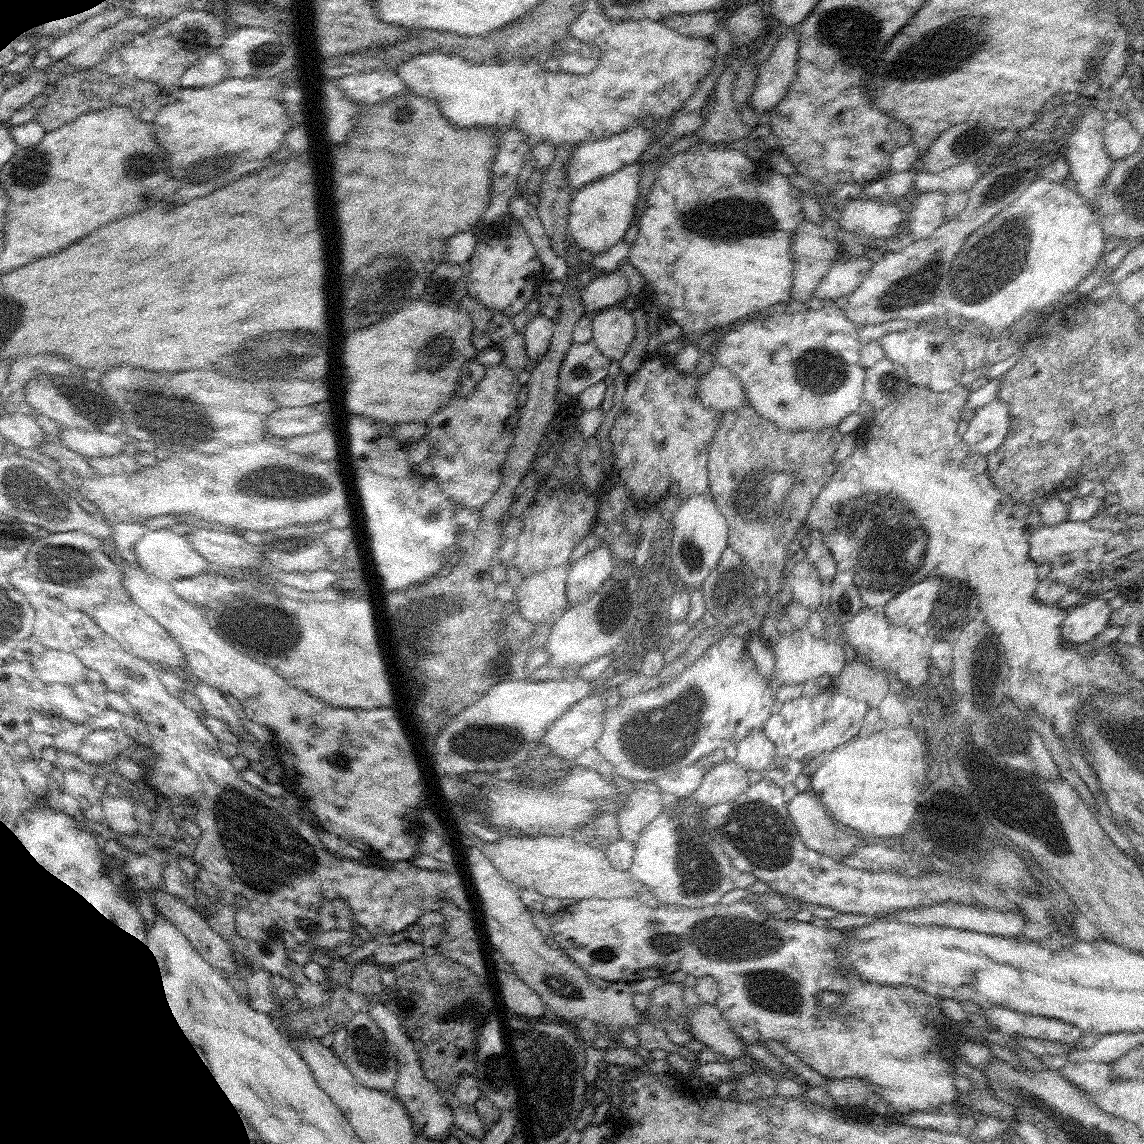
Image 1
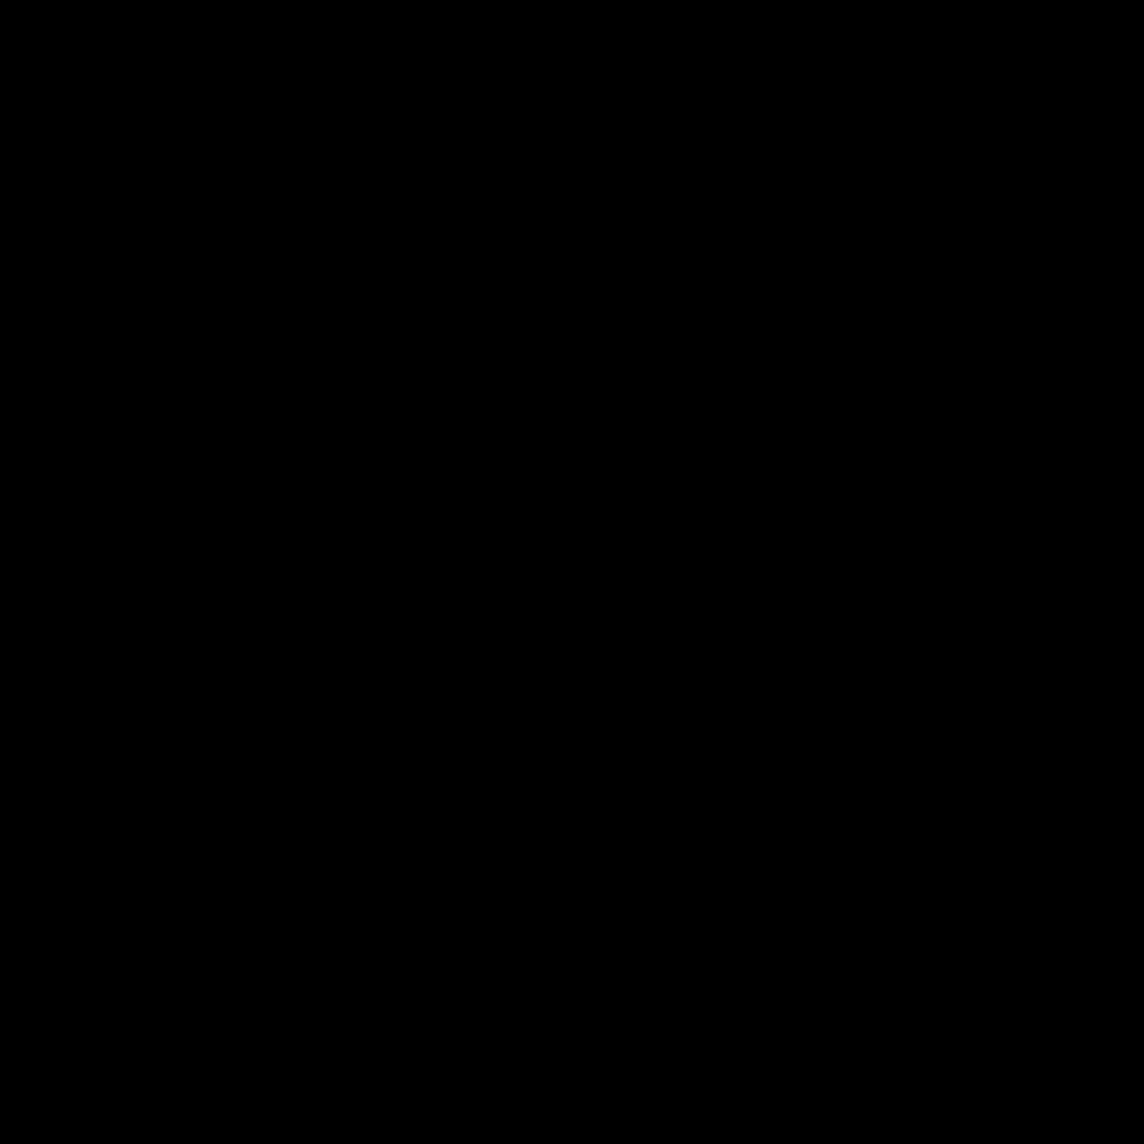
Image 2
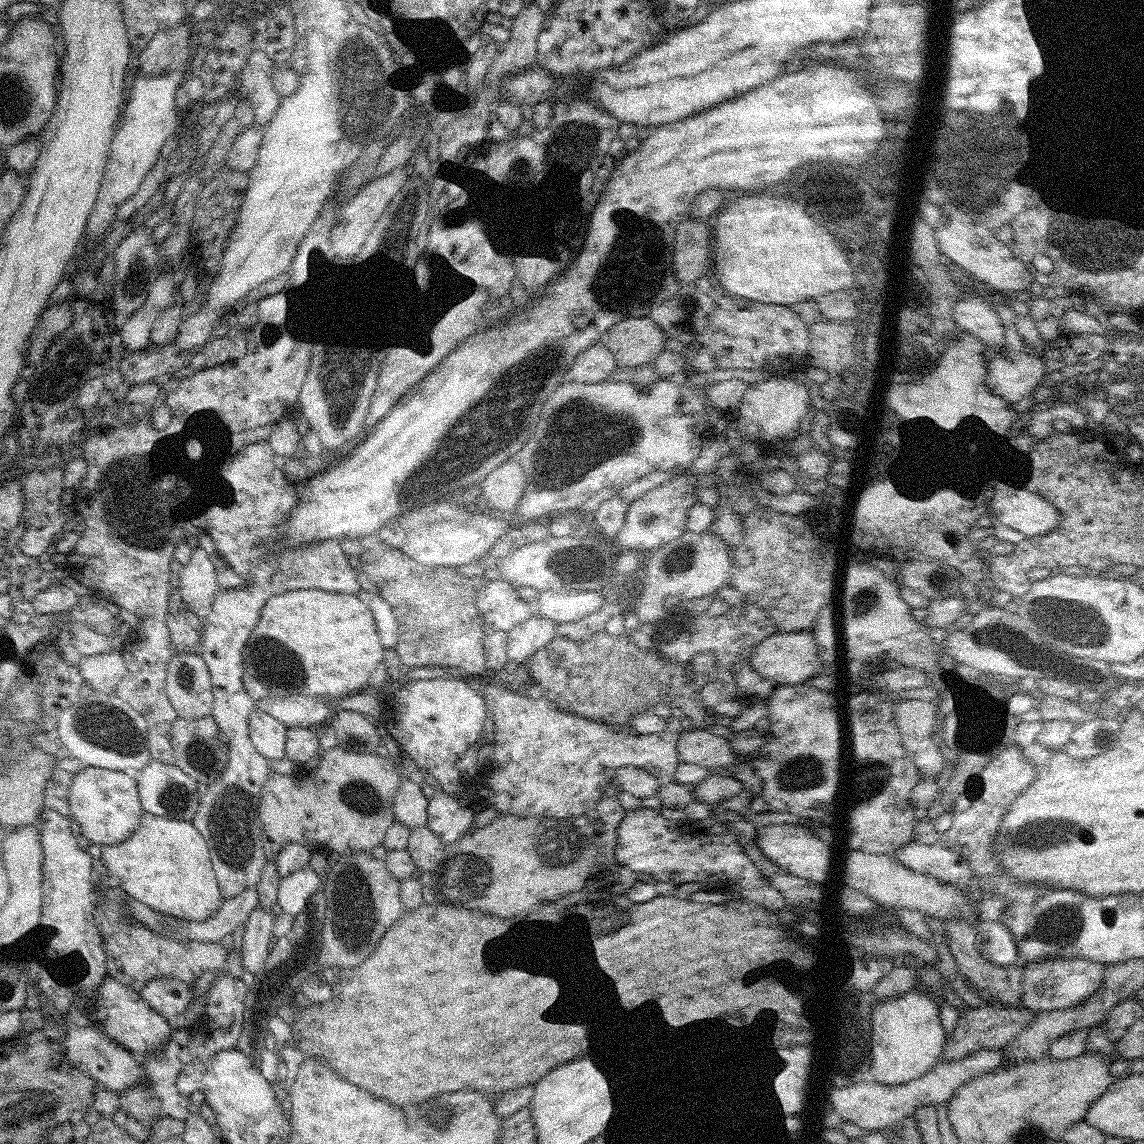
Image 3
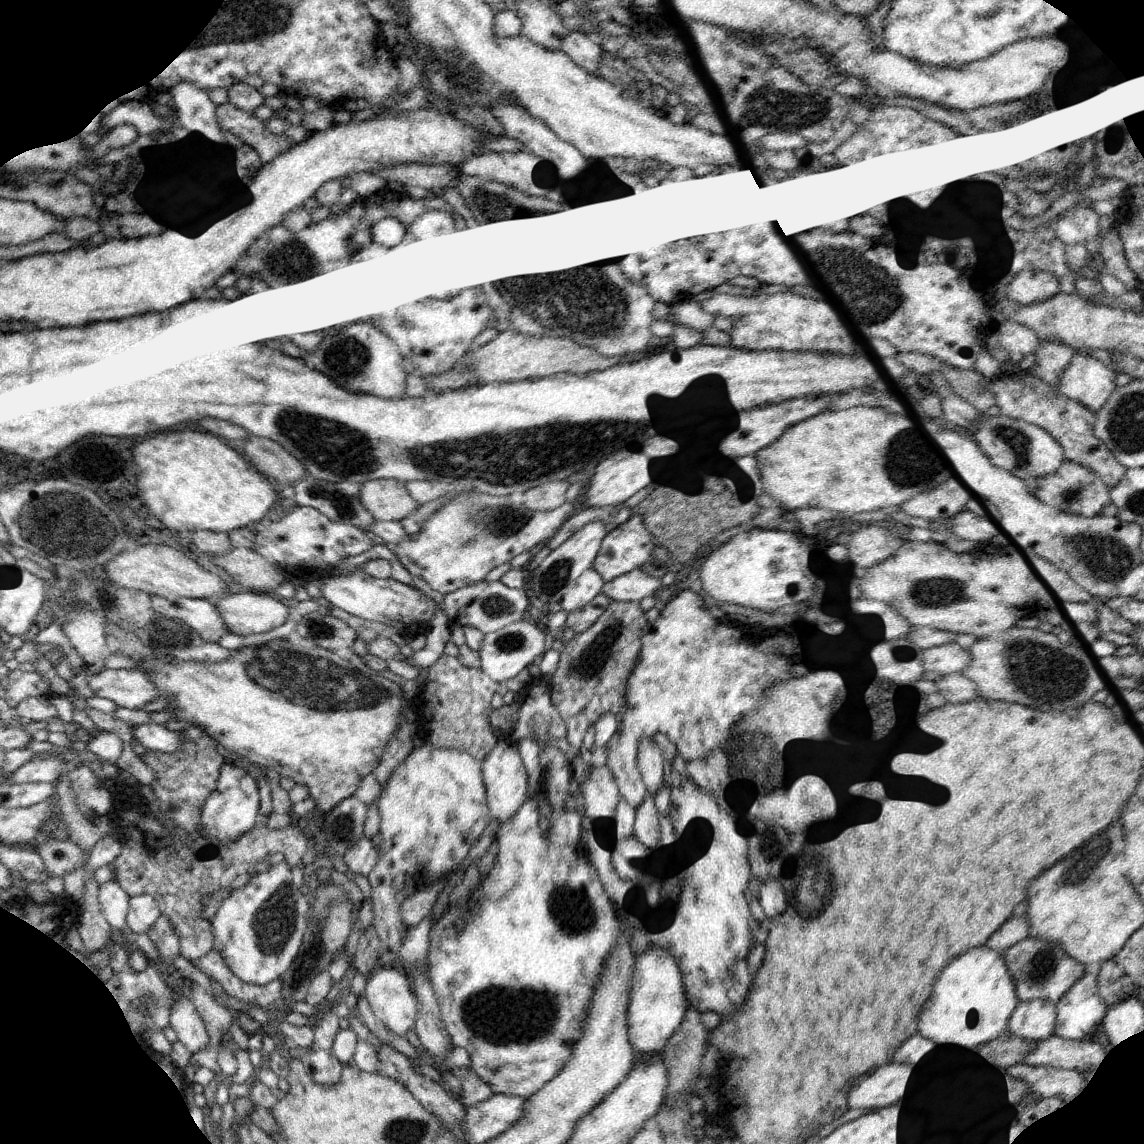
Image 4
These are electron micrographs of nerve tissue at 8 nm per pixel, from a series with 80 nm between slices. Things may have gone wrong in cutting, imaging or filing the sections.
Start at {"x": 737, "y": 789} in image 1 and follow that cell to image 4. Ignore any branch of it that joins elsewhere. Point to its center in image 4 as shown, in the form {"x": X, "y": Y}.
{"x": 387, "y": 501}

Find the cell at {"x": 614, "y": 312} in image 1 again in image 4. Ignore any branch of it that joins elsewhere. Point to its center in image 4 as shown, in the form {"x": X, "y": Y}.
{"x": 601, "y": 796}

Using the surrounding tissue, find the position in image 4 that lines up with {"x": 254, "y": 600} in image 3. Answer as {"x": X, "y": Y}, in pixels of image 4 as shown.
{"x": 874, "y": 399}

